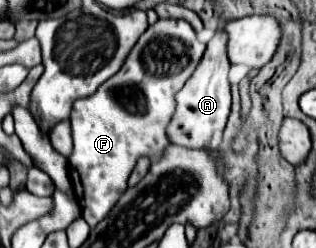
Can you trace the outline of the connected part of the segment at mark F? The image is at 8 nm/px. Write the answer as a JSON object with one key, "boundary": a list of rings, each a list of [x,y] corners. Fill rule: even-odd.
{"boundary":[[[157,19],[139,37],[123,67],[99,85],[93,95],[73,103],[69,117],[73,135],[69,179],[89,227],[95,227],[113,209],[127,189],[127,179],[137,159],[141,155],[157,159],[161,149],[169,145],[165,125],[175,109],[173,97],[197,67],[203,51],[205,43],[197,39],[185,19]]]}

